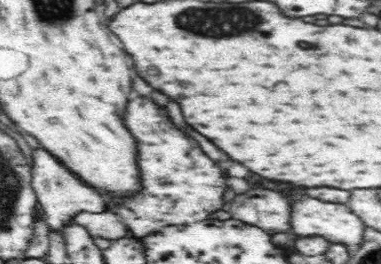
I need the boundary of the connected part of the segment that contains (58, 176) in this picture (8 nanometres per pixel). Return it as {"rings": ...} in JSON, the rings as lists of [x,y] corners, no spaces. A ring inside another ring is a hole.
{"rings":[[[44,148],[32,151],[33,163],[31,166],[31,186],[37,195],[37,201],[45,214],[46,225],[51,230],[60,232],[66,221],[73,219],[80,211],[104,212],[106,199],[103,192],[84,183],[75,173],[72,173],[57,157],[54,157]]]}

